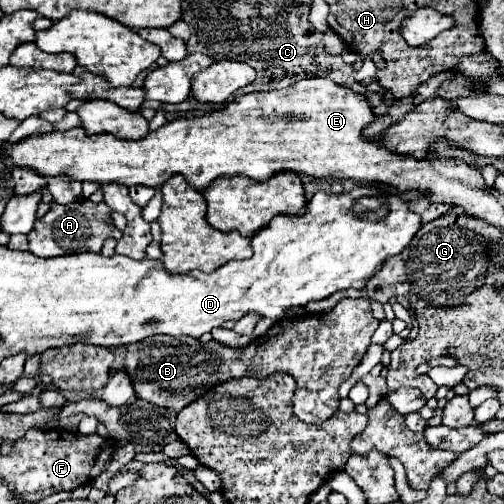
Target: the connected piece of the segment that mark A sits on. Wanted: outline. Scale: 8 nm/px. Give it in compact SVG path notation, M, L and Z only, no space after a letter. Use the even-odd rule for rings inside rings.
M90 199L74 201L70 205L52 203L50 211L42 219L36 219L34 229L28 233L30 253L38 257L56 257L80 251L100 253L106 239L110 237L120 239L120 231L106 223L108 217L110 217L110 207L106 207L106 203L92 203Z

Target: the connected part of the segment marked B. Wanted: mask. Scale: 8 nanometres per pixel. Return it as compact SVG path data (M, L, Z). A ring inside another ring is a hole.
M342 299L332 311L320 313L320 315L308 315L304 319L282 319L278 321L270 331L268 337L258 337L244 349L232 349L218 341L200 343L192 337L180 337L178 341L172 341L172 337L150 337L142 343L134 343L126 347L126 371L134 383L134 389L140 399L150 401L154 405L180 411L186 405L190 405L194 399L202 397L210 387L216 383L222 383L230 377L244 377L244 375L256 375L260 379L266 379L272 373L286 373L296 379L296 393L294 393L294 413L306 421L306 423L322 423L326 421L340 403L338 387L342 381L346 381L352 373L352 369L360 363L366 349L370 347L370 337L376 331L378 321L372 317L370 301L368 299Z

